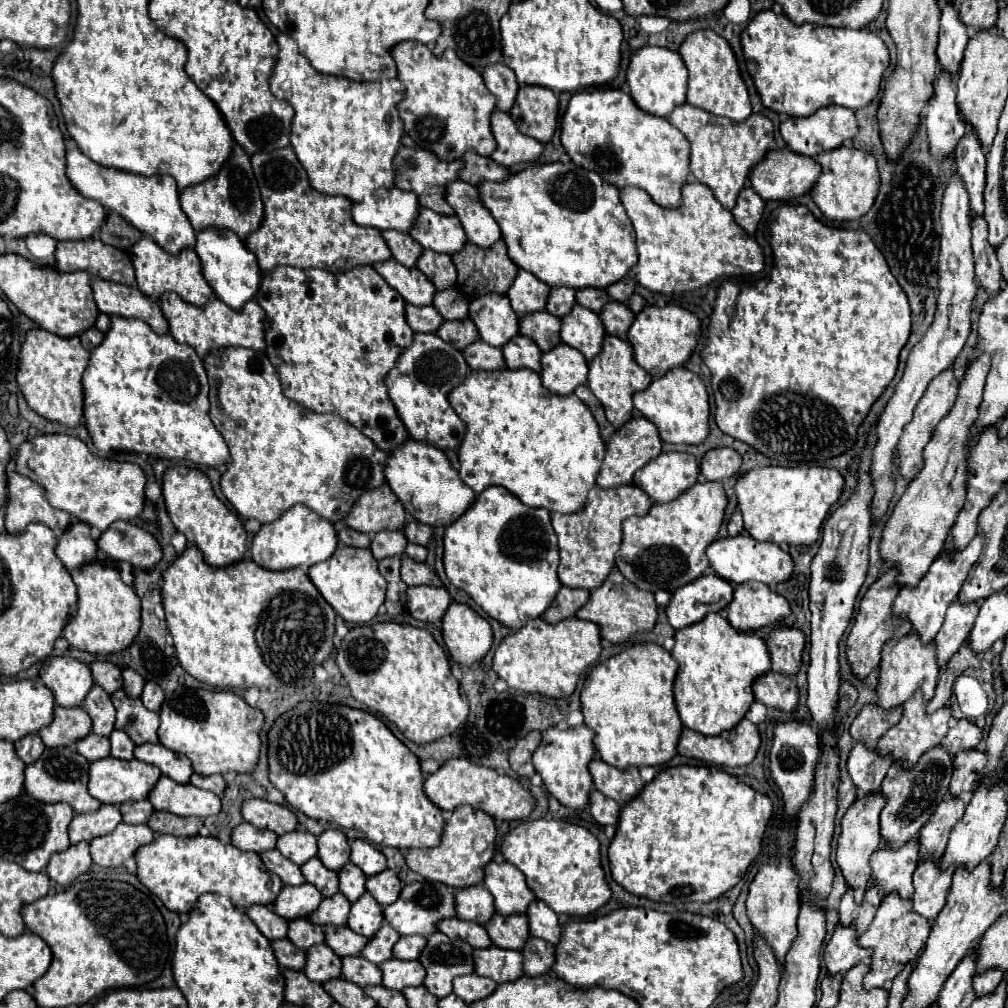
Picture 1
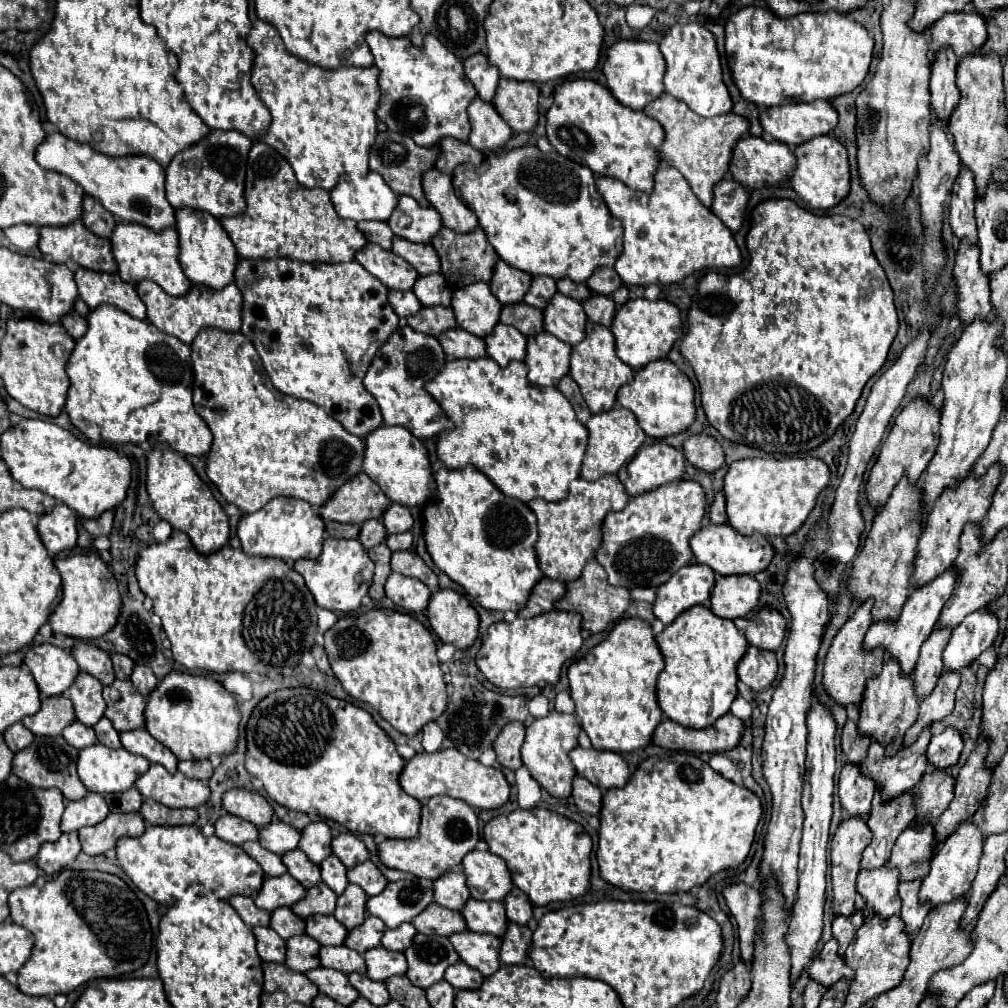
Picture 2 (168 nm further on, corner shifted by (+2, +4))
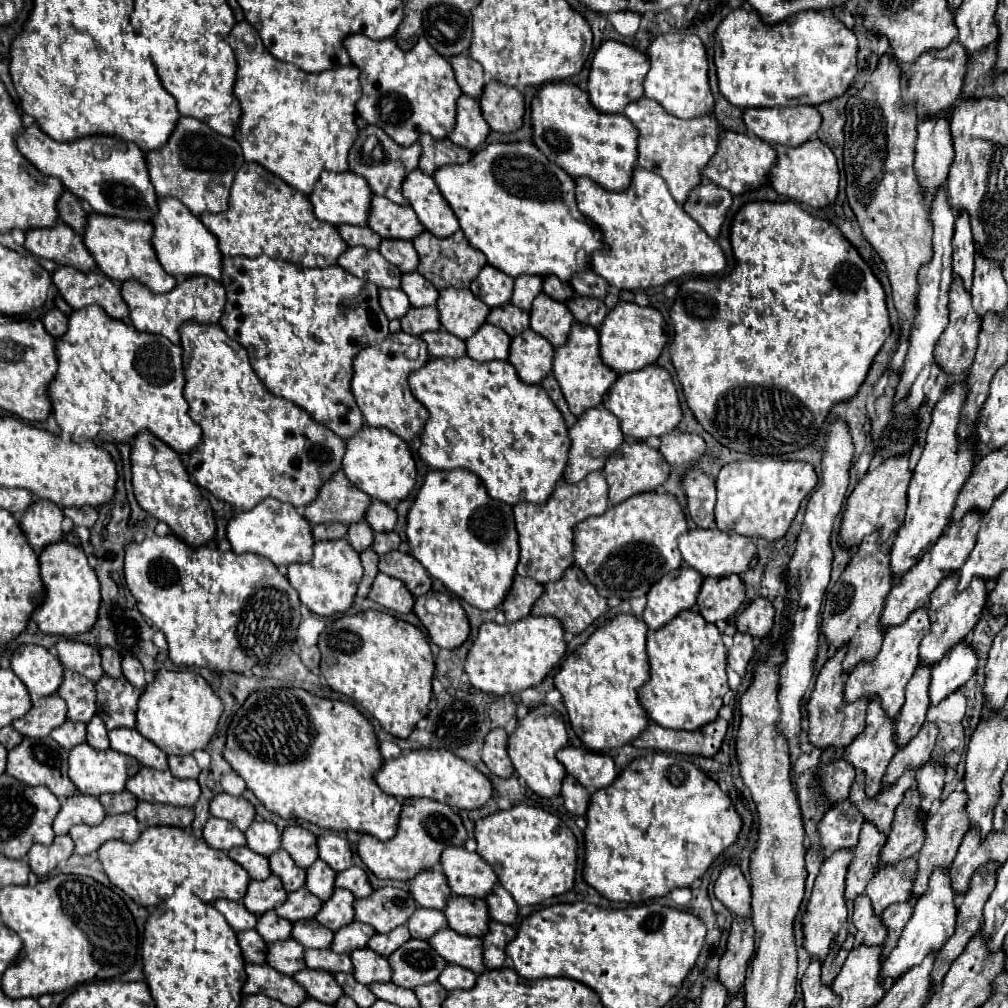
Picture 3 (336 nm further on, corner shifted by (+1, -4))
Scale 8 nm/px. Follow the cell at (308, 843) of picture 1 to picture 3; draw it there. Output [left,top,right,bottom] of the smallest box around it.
[244,818,282,856]

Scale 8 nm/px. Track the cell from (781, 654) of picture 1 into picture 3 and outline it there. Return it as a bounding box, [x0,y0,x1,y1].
[736,598,774,640]

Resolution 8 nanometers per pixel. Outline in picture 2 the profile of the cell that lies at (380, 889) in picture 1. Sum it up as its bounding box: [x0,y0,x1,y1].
[347,860,387,896]

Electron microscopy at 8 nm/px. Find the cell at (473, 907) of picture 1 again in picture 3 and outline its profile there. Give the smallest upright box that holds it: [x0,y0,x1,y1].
[408,868,452,910]

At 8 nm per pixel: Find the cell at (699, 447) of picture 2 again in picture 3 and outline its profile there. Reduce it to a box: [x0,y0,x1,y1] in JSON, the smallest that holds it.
[660,432,706,466]

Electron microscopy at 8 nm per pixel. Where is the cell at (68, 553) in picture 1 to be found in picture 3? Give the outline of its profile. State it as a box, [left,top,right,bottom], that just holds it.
[20,500,64,554]

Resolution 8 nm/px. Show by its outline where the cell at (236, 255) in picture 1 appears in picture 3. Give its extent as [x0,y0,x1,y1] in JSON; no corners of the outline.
[154,198,222,282]

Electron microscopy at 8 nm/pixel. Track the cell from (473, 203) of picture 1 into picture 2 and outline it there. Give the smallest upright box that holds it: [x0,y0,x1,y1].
[421,168,479,232]

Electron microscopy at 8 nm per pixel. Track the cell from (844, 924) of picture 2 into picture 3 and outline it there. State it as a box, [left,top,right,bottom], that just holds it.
[822,934,854,984]

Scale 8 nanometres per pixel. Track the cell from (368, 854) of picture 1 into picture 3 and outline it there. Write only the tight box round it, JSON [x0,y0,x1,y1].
[318,834,354,872]

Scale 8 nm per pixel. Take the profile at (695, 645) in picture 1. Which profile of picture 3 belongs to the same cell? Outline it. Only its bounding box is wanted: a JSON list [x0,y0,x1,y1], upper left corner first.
[640,612,728,730]

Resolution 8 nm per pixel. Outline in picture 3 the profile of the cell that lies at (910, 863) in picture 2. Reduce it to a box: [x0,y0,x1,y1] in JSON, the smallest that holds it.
[864,858,918,914]

